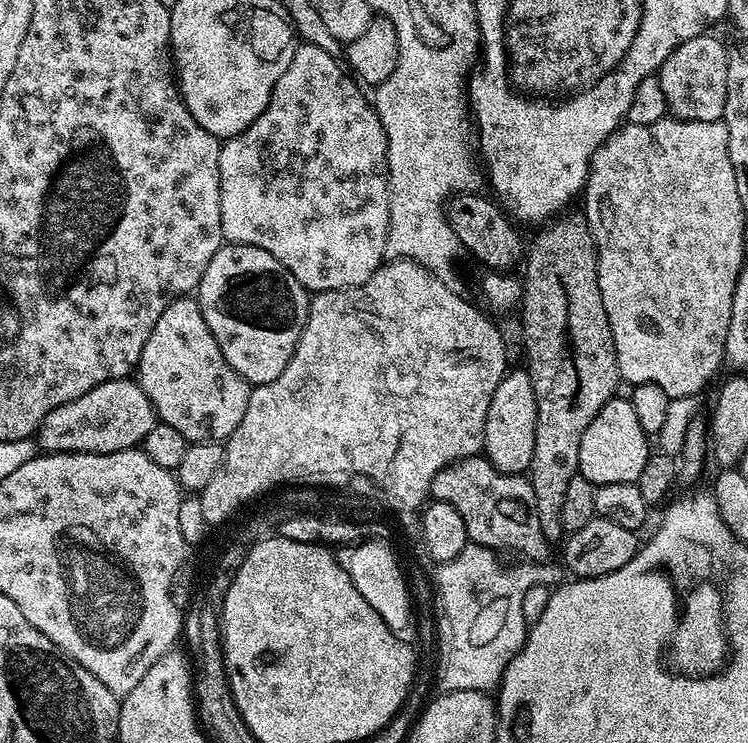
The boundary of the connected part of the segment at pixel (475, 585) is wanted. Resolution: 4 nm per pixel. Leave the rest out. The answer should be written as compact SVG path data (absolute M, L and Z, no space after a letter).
M469 546L462 550L462 554L458 554L458 558L450 558L443 561L439 565L440 568L436 572L436 580L434 579L434 592L438 597L438 608L444 611L444 620L448 623L448 649L444 652L444 665L440 668L440 689L441 693L446 692L482 692L485 694L491 693L493 689L499 685L500 679L504 676L504 668L509 662L516 657L517 652L524 644L526 635L526 625L522 618L522 594L526 594L526 590L530 590L530 586L535 584L547 584L556 586L561 583L561 569L544 568L548 566L520 566L524 568L500 568L501 557L493 552L491 548L482 548L479 546Z

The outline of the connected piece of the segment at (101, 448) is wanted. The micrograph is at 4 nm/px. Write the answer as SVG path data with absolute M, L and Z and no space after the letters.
M135 379L111 380L102 382L102 386L94 386L94 390L82 394L82 398L74 398L74 402L50 410L40 424L38 444L45 453L110 454L143 445L146 434L154 430L156 423L158 417L154 406Z

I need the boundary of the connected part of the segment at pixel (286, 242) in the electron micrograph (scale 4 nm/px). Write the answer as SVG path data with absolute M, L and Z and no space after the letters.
M297 43L294 58L290 58L290 66L282 73L282 78L274 86L270 94L270 102L266 110L242 134L232 136L220 146L220 201L222 202L222 234L230 244L249 244L258 246L258 250L266 250L266 254L274 254L294 278L307 288L309 293L329 292L339 288L362 286L369 280L380 265L385 263L388 251L388 139L386 130L378 118L375 107L363 96L361 85L345 69L340 69L341 61L318 46Z

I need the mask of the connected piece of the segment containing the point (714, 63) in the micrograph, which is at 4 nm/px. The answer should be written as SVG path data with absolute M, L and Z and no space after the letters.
M712 35L682 42L660 67L658 79L666 93L668 111L677 120L723 121L728 93L728 44Z

